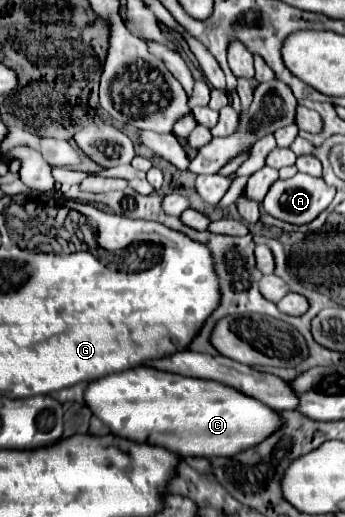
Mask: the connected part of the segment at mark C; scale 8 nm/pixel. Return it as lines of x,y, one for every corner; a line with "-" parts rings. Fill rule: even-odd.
138,366
90,382
84,402
112,434
156,444
178,456
234,456
272,436
280,418
266,404
218,382

